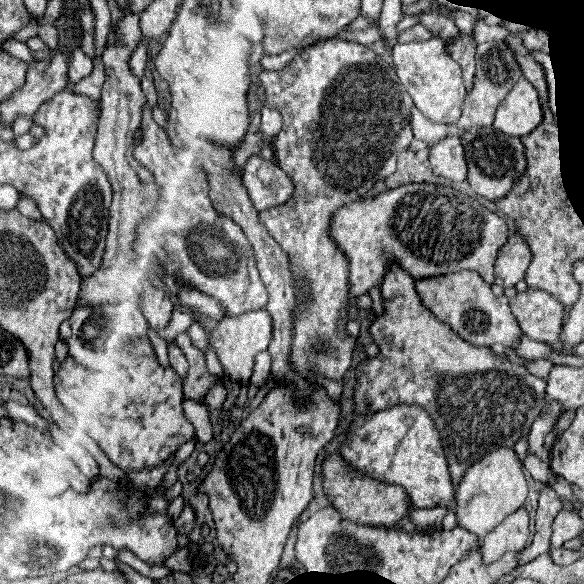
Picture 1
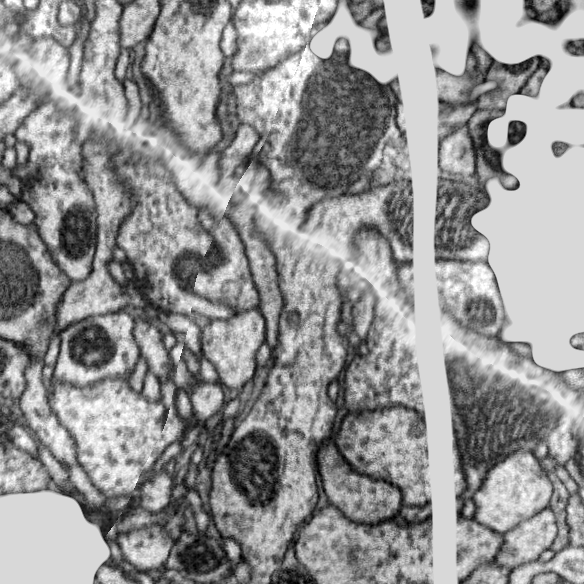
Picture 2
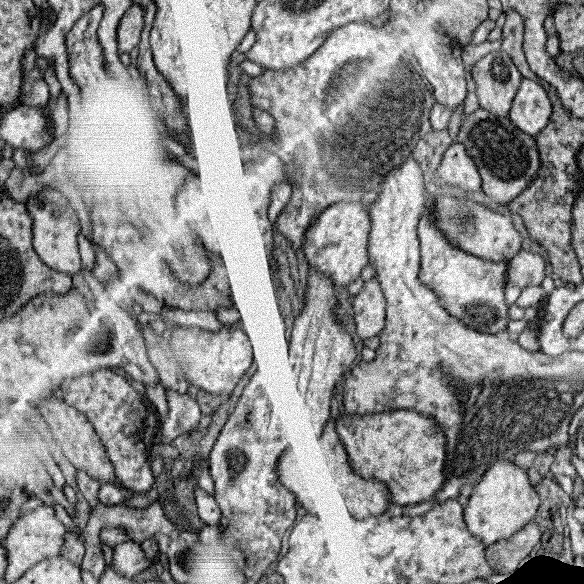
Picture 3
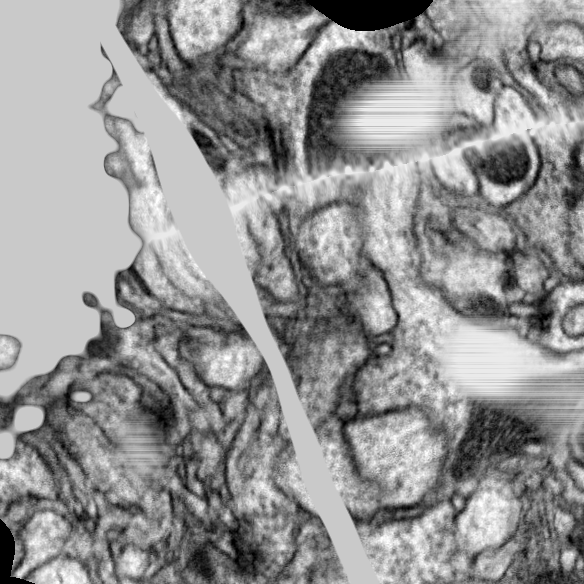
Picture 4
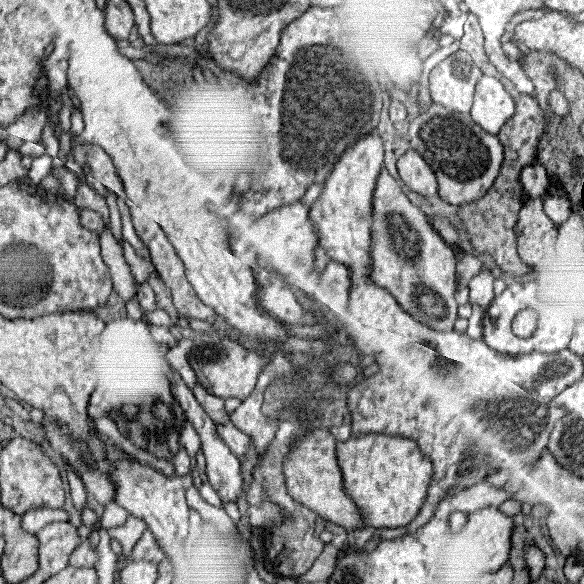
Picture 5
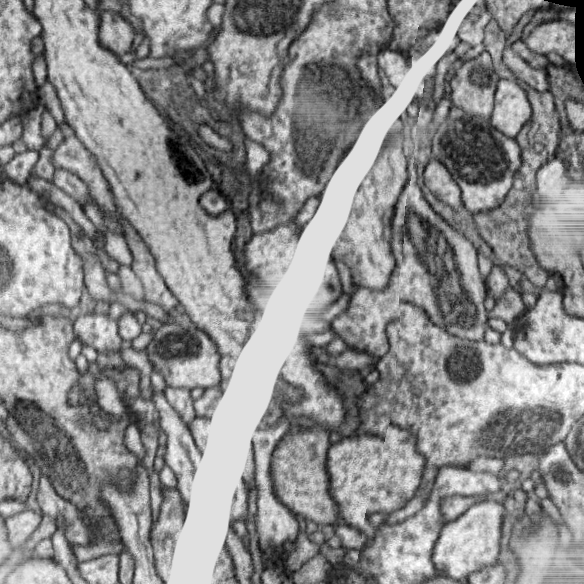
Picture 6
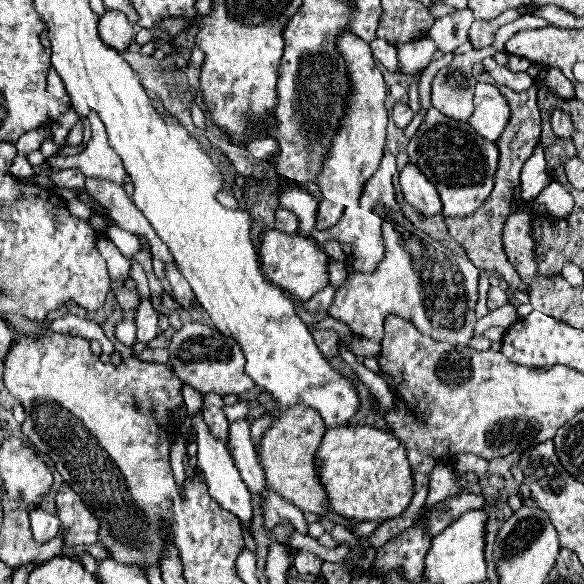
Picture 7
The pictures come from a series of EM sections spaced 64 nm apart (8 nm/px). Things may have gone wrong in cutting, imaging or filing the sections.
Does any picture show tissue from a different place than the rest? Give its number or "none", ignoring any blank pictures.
none

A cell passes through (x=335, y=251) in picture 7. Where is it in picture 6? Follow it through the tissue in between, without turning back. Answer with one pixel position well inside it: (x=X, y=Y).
(x=345, y=275)

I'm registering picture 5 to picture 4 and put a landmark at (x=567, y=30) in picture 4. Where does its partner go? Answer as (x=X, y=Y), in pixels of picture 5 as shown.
(x=555, y=18)

